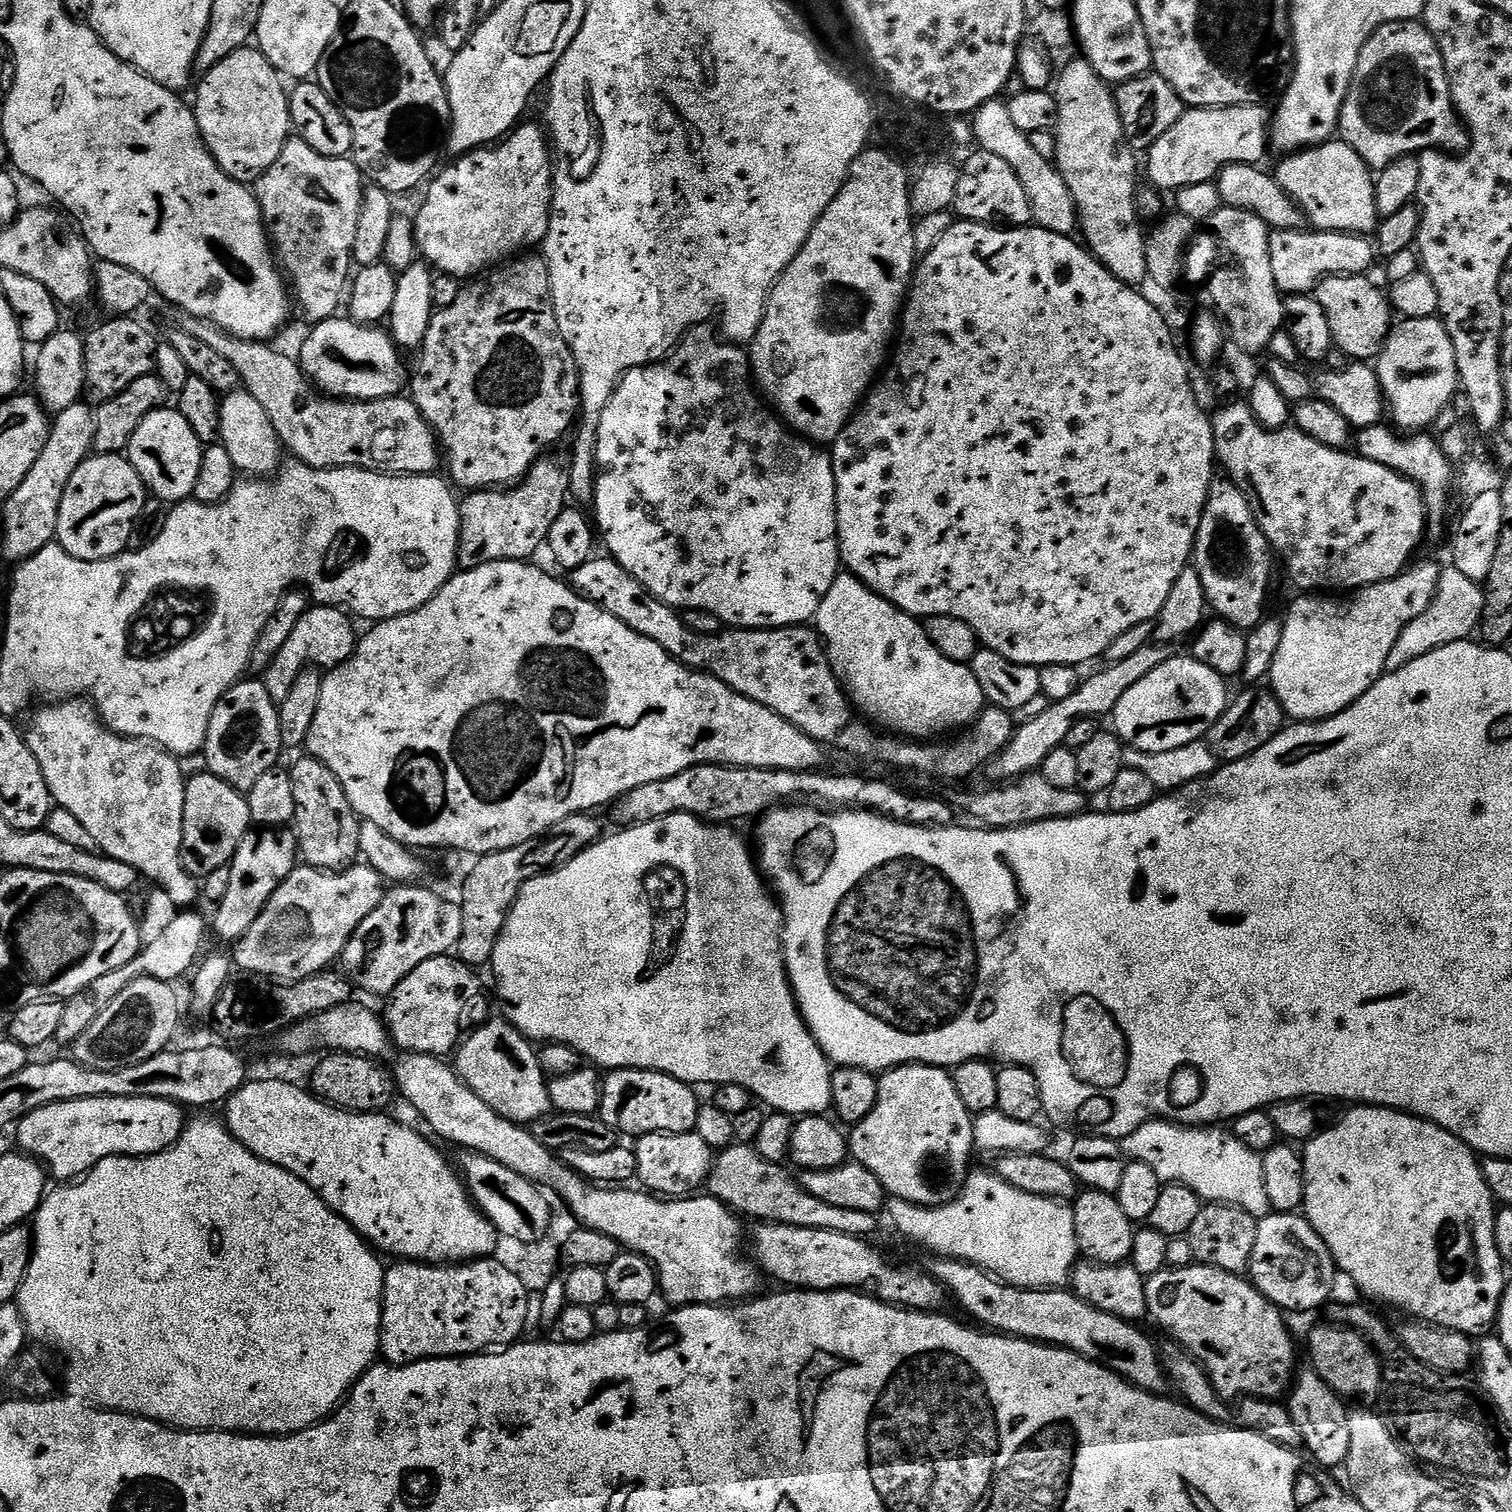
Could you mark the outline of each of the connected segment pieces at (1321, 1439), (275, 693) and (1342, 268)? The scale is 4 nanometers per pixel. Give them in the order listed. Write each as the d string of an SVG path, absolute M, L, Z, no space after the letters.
M1301 1371L1295 1377L1291 1391L1286 1396L1286 1407L1290 1418L1294 1418L1294 1426L1298 1426L1298 1434L1303 1447L1308 1447L1307 1455L1321 1469L1332 1470L1347 1461L1350 1454L1350 1408L1343 1396L1339 1396L1316 1372Z
M312 606L306 614L302 614L302 622L298 622L294 634L290 634L290 638L286 641L286 646L282 646L282 650L278 650L278 654L274 658L272 665L268 667L268 671L263 673L262 679L264 685L270 690L270 698L274 698L277 702L286 698L286 694L290 694L290 686L294 686L294 678L298 678L298 674L305 666L315 666L321 670L331 670L338 667L339 664L345 664L356 651L358 643L358 631L354 625L353 617L349 615L343 607L340 606Z
M1282 230L1281 232L1273 231L1270 235L1270 263L1274 265L1274 282L1280 287L1281 293L1290 296L1303 296L1311 293L1316 285L1326 276L1359 276L1367 273L1368 267L1378 260L1378 252L1374 247L1371 239L1355 235L1351 232L1321 232L1319 230Z

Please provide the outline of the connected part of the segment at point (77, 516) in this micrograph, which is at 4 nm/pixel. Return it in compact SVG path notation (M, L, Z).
M93 454L74 470L74 478L66 486L62 494L62 506L58 510L58 530L56 540L70 554L86 562L109 560L120 555L128 548L130 534L136 525L136 519L142 514L144 501L149 499L150 493L145 488L138 470L128 459L120 454Z

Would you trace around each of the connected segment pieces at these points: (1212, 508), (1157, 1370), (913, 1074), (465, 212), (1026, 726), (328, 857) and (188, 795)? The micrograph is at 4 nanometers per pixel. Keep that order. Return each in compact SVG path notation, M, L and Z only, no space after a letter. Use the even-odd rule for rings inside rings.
M1217 475L1202 510L1194 549L1194 567L1198 578L1202 578L1209 609L1235 628L1255 628L1266 616L1264 607L1272 584L1272 556L1274 560L1274 549L1258 526L1246 494L1238 490L1228 475Z
M936 1258L931 1262L930 1271L934 1279L948 1291L955 1303L957 1300L977 1320L973 1320L977 1325L996 1334L1069 1348L1071 1352L1116 1372L1143 1392L1164 1394L1169 1391L1170 1381L1164 1372L1161 1349L1158 1344L1156 1348L1155 1342L1133 1321L1106 1314L1106 1310L1082 1302L1075 1292L1063 1287L1018 1288L964 1260Z
M900 1064L887 1069L879 1081L878 1102L874 1110L870 1110L870 1114L851 1129L851 1159L866 1166L870 1174L875 1174L889 1197L906 1200L922 1208L937 1208L957 1200L973 1167L972 1151L977 1151L978 1141L972 1125L974 1117L958 1096L951 1071L935 1068L932 1064Z
M521 123L495 146L477 148L453 159L456 161L427 185L424 205L414 216L416 246L419 255L437 273L472 278L525 250L535 249L535 244L543 245L552 217L554 152L545 129L537 124Z
M1153 642L1130 654L1130 658L1122 658L1122 662L1105 667L1105 672L1096 672L1089 680L1088 677L1081 679L1074 694L1062 701L1051 701L1048 708L1042 710L1042 714L1038 714L1038 718L1030 718L1013 731L1010 742L986 765L986 773L988 772L989 778L992 779L989 781L1011 782L1035 773L1046 754L1063 745L1066 734L1070 734L1070 726L1074 726L1074 722L1101 718L1100 716L1107 717L1118 706L1122 694L1126 694L1126 690L1134 686L1134 682L1142 682L1146 674L1158 670L1158 666L1172 659L1173 655L1173 649L1169 645Z
M305 755L296 765L291 765L294 782L296 818L294 831L298 852L305 865L325 870L343 870L357 863L361 855L360 825L362 823L342 790L342 782L321 760Z
M201 770L197 776L189 775L184 785L184 809L182 810L182 842L184 843L184 869L197 878L212 876L231 864L242 838L253 827L247 795L218 778L213 772Z

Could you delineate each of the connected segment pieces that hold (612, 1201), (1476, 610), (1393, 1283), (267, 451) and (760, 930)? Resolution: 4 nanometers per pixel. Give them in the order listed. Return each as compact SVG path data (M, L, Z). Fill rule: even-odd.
M406 1052L399 1058L401 1060L394 1064L399 1095L405 1096L424 1115L425 1122L442 1139L449 1140L452 1144L461 1144L459 1147L469 1152L480 1152L494 1162L522 1174L537 1186L543 1186L545 1189L556 1188L557 1194L568 1203L569 1210L580 1219L577 1221L583 1227L610 1234L610 1238L620 1243L621 1249L645 1256L656 1267L659 1295L665 1296L672 1306L724 1306L729 1302L747 1301L761 1291L762 1273L759 1267L747 1255L744 1257L740 1253L740 1247L743 1244L745 1247L746 1244L746 1236L740 1233L741 1217L720 1200L707 1194L696 1194L691 1198L657 1198L644 1190L631 1192L631 1187L628 1186L593 1186L574 1169L569 1168L553 1149L542 1146L542 1142L534 1138L534 1134L525 1125L515 1124L513 1120L504 1120L490 1105L482 1102L482 1098L478 1098L478 1094L474 1094L474 1090L470 1090L470 1086L464 1084L451 1063L438 1056L427 1056L417 1052Z
M1445 567L1440 574L1438 590L1426 610L1418 614L1414 622L1407 624L1398 642L1394 642L1390 658L1386 658L1387 671L1402 670L1402 666L1414 662L1414 658L1422 658L1422 654L1430 654L1430 650L1438 650L1450 642L1469 639L1479 629L1483 613L1483 587L1477 581L1466 578L1466 574L1460 573L1457 568Z
M1374 1104L1349 1108L1352 1109L1333 1128L1326 1129L1325 1127L1317 1131L1316 1135L1302 1148L1306 1178L1306 1194L1302 1212L1308 1217L1314 1230L1322 1238L1322 1242L1326 1242L1337 1269L1343 1275L1345 1272L1369 1296L1367 1297L1369 1301L1377 1300L1380 1304L1389 1304L1390 1307L1405 1312L1408 1315L1405 1317L1413 1321L1469 1334L1477 1334L1476 1332L1490 1327L1491 1324L1493 1327L1500 1315L1500 1300L1504 1297L1506 1287L1506 1281L1504 1281L1506 1261L1502 1254L1498 1254L1496 1241L1498 1201L1492 1197L1490 1186L1486 1186L1486 1178L1480 1169L1481 1161L1477 1153L1454 1134L1442 1130L1442 1126L1431 1124L1420 1116L1413 1116L1411 1112L1399 1112L1396 1108L1377 1108Z
M246 390L229 392L221 399L219 443L233 459L237 473L252 478L268 478L281 467L282 445L274 430L274 422L270 422L266 410L262 410L258 398Z
M681 812L670 814L666 818L658 818L654 822L624 826L616 830L613 836L605 835L597 840L596 843L591 844L586 850L582 850L569 864L561 864L553 868L552 871L545 872L543 876L535 876L530 882L526 882L514 902L512 913L506 918L506 926L494 946L494 954L490 961L490 969L492 968L493 974L496 975L496 992L500 995L501 1002L504 1003L505 1013L503 1012L503 1015L509 1024L513 1024L529 1040L568 1045L574 1051L583 1054L585 1061L591 1062L604 1070L641 1068L651 1072L670 1074L674 1078L681 1080L683 1084L691 1084L693 1086L701 1086L700 1084L712 1084L711 1086L737 1084L738 1086L746 1086L746 1090L750 1090L753 1097L761 1105L771 1109L772 1112L785 1112L787 1116L793 1118L823 1116L832 1108L833 1065L828 1057L824 1055L823 1050L821 1050L820 1043L812 1037L812 1032L808 1029L807 1024L804 1023L804 1017L800 1014L800 1006L796 1003L796 995L792 993L792 983L788 981L788 967L784 964L784 941L782 939L784 934L784 913L780 911L780 901L774 895L773 889L769 887L764 877L760 875L760 869L757 861L754 859L754 852L750 844L748 848L747 842L732 828L735 827L709 824L707 820L700 820L697 816L682 814Z

